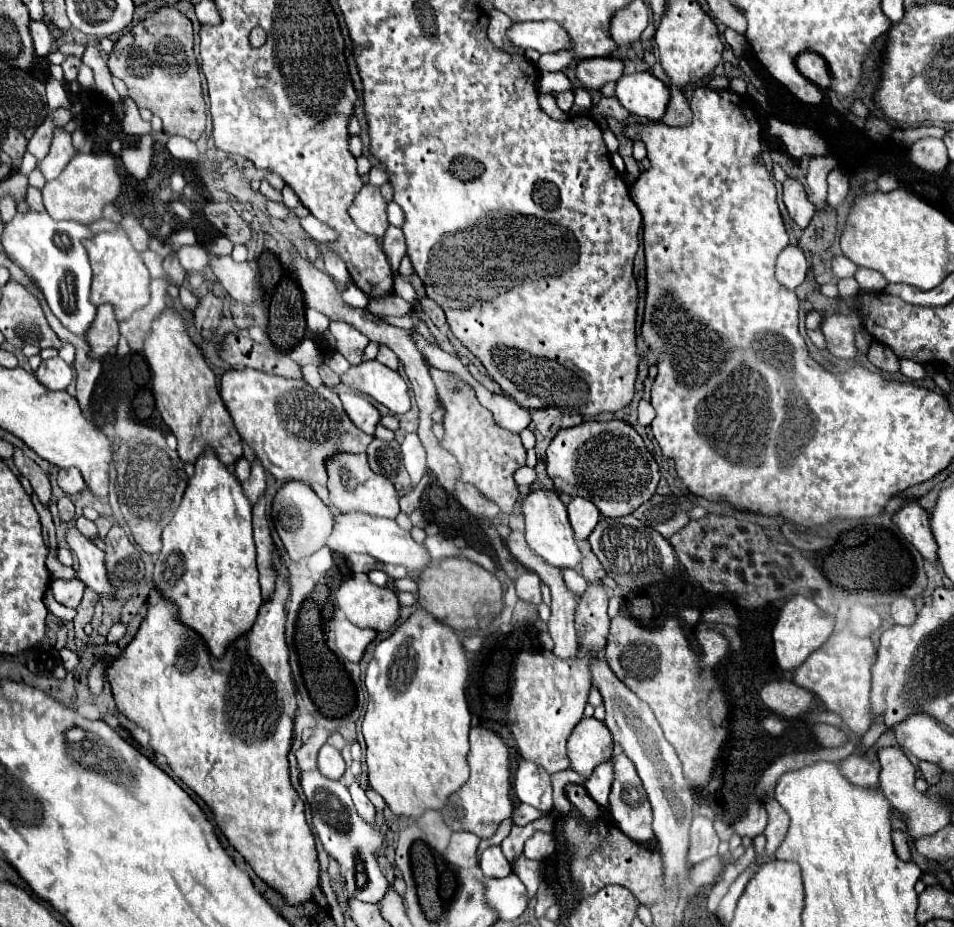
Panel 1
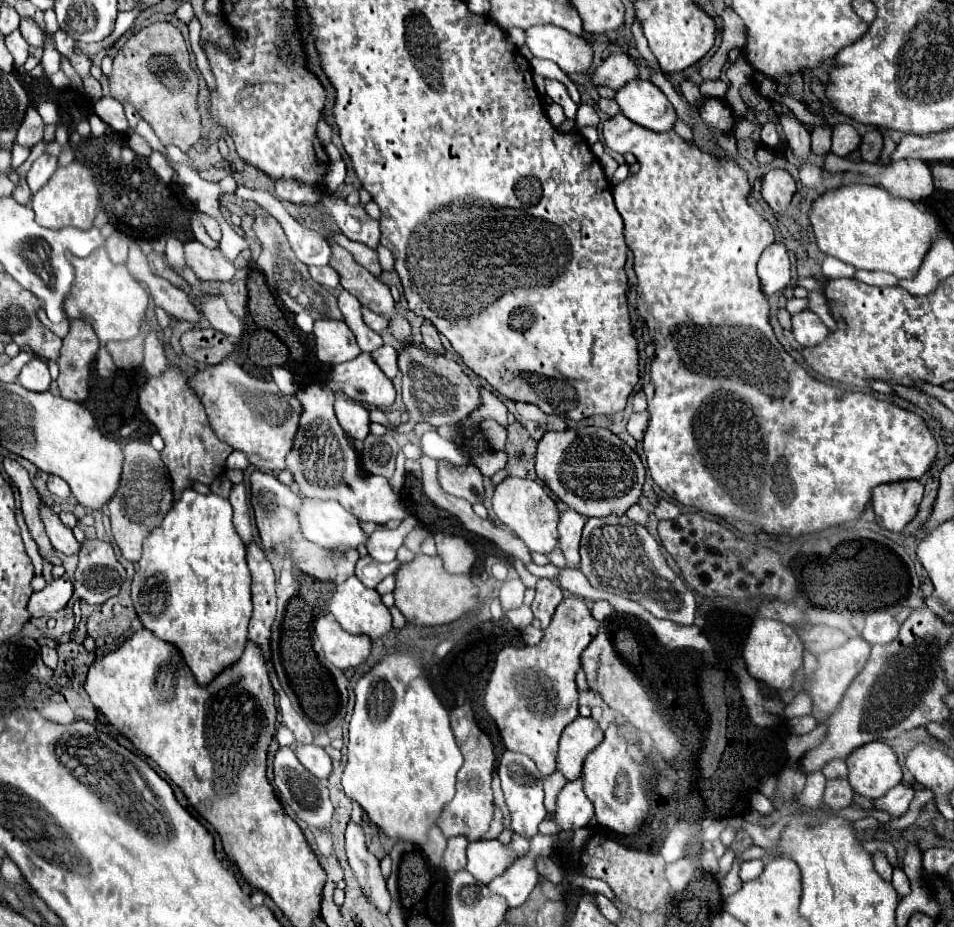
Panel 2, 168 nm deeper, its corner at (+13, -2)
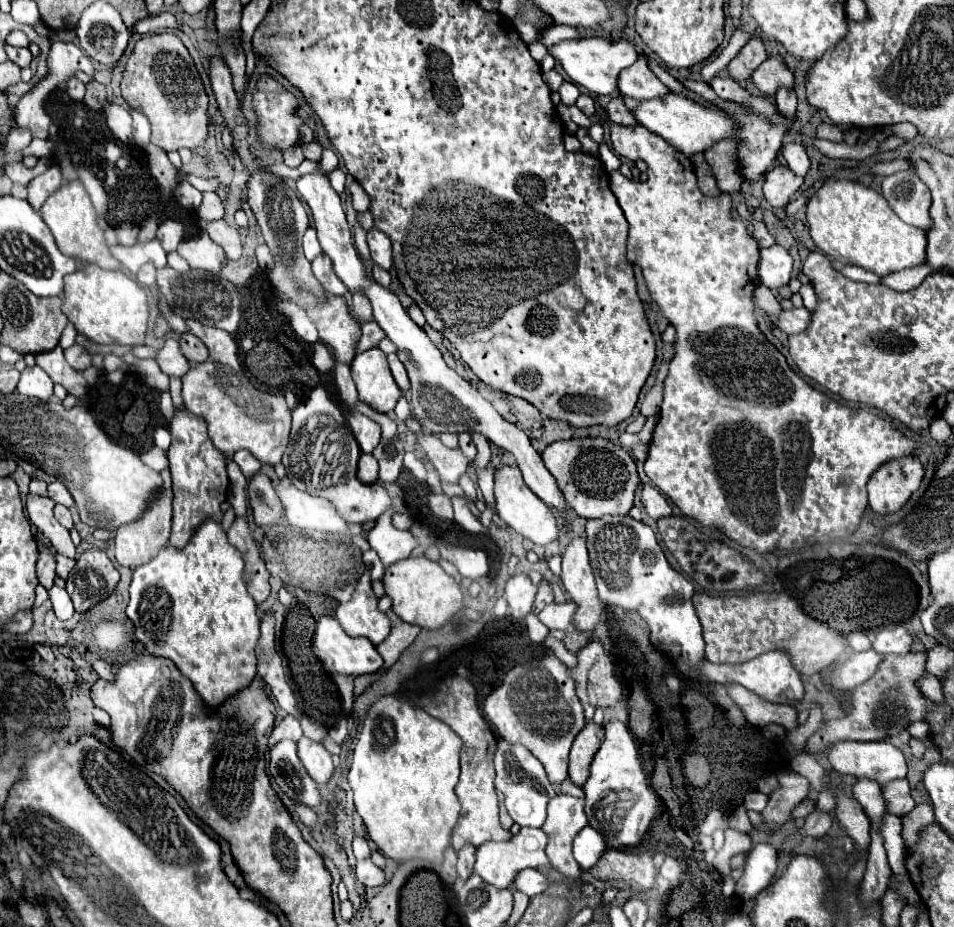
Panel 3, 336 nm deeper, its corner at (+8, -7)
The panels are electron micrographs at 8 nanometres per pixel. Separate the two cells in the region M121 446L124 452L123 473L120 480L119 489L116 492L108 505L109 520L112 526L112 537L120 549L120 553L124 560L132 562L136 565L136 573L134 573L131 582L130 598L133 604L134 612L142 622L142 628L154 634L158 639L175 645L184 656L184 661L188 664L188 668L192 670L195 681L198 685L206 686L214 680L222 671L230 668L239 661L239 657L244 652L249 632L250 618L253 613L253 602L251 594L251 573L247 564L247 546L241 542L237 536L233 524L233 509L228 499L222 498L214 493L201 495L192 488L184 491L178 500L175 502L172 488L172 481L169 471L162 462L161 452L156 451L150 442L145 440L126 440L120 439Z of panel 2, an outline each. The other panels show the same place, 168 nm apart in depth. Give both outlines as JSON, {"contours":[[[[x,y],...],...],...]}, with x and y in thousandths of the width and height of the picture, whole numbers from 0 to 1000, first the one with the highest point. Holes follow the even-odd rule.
{"contours":[[[[126,474],[130,488],[129,510],[126,518],[125,528],[113,545],[114,561],[117,567],[117,579],[126,592],[126,597],[130,604],[144,608],[149,601],[151,580],[156,577],[160,571],[167,569],[173,556],[181,549],[183,542],[180,526],[180,519],[177,508],[170,498],[169,488],[164,487],[157,477],[152,475],[132,475]]],[[[201,526],[193,530],[168,567],[151,580],[149,601],[143,614],[136,645],[149,677],[189,701],[208,739],[219,739],[233,724],[251,713],[259,693],[265,649],[259,589],[245,572],[244,549],[239,538],[224,532],[211,534]]]]}

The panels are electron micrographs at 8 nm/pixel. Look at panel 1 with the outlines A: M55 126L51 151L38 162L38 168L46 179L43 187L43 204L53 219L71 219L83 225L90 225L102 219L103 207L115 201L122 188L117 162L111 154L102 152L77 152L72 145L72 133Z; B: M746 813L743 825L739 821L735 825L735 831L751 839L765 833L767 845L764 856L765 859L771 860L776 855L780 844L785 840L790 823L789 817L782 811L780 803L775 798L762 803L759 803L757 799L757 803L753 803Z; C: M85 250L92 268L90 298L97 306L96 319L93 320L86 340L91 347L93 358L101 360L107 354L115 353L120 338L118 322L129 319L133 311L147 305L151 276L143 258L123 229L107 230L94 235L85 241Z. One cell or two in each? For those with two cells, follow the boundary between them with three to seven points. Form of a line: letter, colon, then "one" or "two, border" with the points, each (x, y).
A: two, border (76, 151), (58, 175), (52, 180), (47, 181)
B: two, border (764, 802), (767, 814), (764, 832)
C: two, border (97, 306), (101, 303), (109, 303), (114, 309), (117, 322)

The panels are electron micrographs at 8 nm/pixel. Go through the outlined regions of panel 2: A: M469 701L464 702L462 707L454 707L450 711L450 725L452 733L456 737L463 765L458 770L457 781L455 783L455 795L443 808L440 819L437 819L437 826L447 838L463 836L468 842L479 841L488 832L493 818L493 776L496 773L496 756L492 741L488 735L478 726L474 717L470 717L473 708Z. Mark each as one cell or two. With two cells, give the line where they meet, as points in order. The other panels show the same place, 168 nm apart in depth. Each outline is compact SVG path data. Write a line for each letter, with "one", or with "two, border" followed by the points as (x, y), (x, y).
A: one

